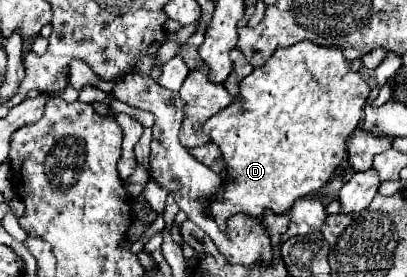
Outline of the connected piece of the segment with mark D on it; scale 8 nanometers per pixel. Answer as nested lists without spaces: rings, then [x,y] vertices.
[[[310,41],[296,43],[296,47],[280,47],[262,67],[242,79],[240,97],[244,101],[236,99],[202,127],[220,147],[226,161],[226,175],[232,179],[232,183],[224,183],[224,197],[210,207],[216,223],[224,227],[226,219],[236,213],[260,217],[264,207],[274,213],[286,213],[296,199],[322,189],[346,155],[346,139],[358,127],[370,91],[372,87],[364,75],[352,71],[350,61],[344,59],[342,47],[322,47]]]

